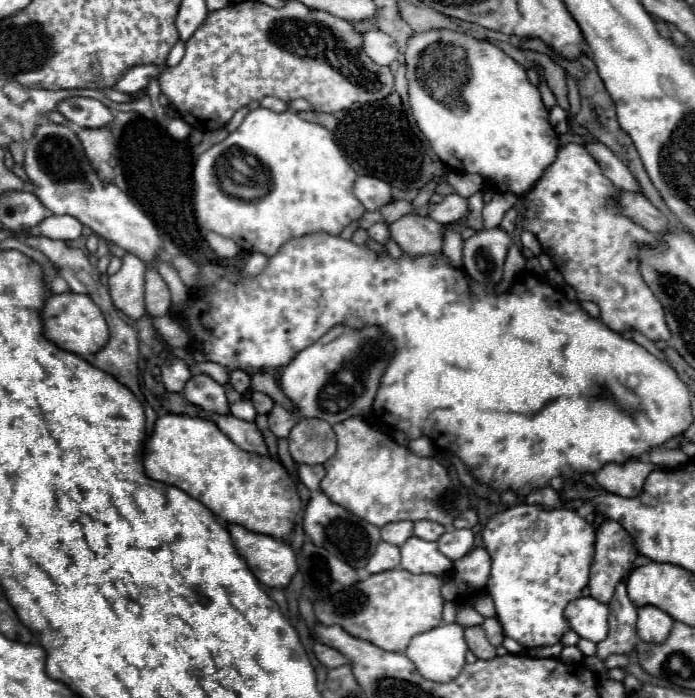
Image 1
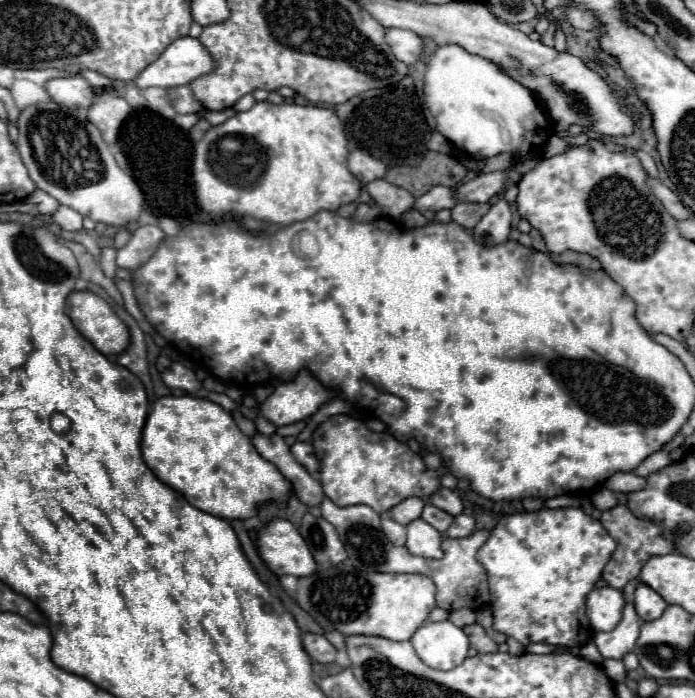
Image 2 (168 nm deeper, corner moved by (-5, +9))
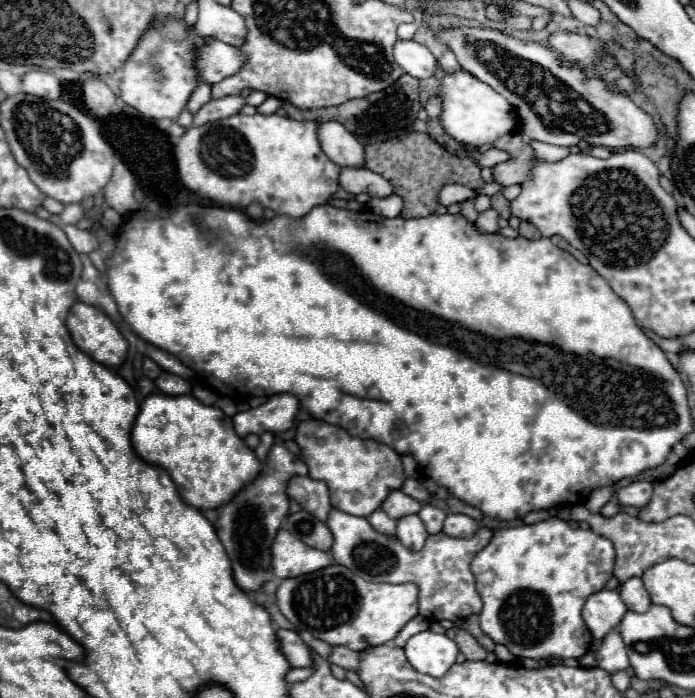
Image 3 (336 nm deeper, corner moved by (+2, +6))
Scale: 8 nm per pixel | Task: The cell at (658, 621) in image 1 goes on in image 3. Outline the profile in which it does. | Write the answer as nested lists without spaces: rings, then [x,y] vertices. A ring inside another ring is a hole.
[[[629,578],[625,584],[619,586],[619,594],[621,594],[621,598],[629,610],[643,612],[651,606],[649,594],[647,594],[641,578]]]

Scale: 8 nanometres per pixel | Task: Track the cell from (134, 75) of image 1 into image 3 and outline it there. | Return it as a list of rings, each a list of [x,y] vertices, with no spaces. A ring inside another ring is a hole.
[[[211,38],[197,50],[197,70],[201,82],[207,84],[217,84],[227,76],[237,74],[243,68],[243,64],[243,52],[237,46],[219,42],[215,38]]]

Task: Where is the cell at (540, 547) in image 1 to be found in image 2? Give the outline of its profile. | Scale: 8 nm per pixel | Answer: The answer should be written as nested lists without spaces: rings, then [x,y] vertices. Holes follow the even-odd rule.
[[[582,507],[504,515],[478,551],[478,561],[488,573],[490,609],[494,613],[492,627],[518,639],[522,645],[584,645],[590,641],[584,601],[600,579],[614,549],[616,541]]]

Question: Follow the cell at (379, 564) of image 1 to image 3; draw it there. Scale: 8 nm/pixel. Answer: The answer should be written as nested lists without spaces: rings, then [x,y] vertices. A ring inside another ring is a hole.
[[[377,508],[373,514],[369,514],[367,520],[369,520],[371,526],[373,526],[375,530],[379,530],[381,534],[389,534],[389,536],[395,534],[395,526],[397,526],[397,522],[395,522],[393,518],[389,518],[387,514],[383,514],[381,508]]]

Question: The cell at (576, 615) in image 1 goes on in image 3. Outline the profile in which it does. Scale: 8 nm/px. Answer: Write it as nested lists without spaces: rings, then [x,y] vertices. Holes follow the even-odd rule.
[[[601,590],[591,594],[583,606],[583,620],[593,638],[605,638],[623,618],[627,606],[617,590]]]

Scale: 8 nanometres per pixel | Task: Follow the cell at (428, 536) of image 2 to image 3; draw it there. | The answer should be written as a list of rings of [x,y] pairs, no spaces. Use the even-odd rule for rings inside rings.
[[[409,514],[397,520],[397,532],[395,536],[399,538],[399,542],[409,548],[409,550],[421,550],[425,540],[427,540],[427,530],[423,526],[423,522],[419,520],[417,514]]]

